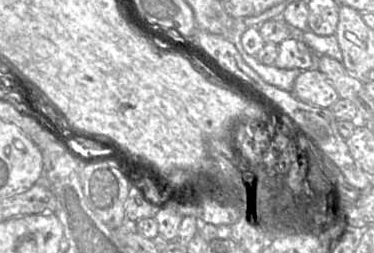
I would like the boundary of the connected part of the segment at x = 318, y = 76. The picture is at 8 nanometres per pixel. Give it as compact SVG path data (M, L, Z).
M316 67L302 71L291 92L299 100L322 108L329 108L340 99L333 85Z

